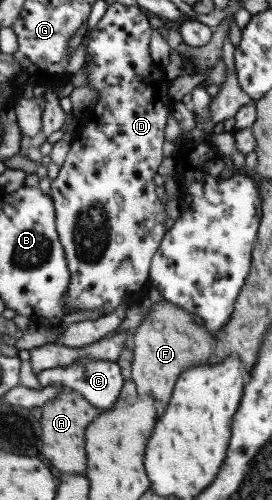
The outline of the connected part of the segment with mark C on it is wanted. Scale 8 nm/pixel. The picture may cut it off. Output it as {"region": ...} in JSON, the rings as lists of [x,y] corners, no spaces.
{"region":[[[81,358],[67,367],[43,369],[41,373],[35,375],[35,379],[42,388],[58,383],[59,386],[65,386],[68,390],[79,392],[89,405],[93,405],[98,410],[113,409],[113,403],[117,401],[124,382],[119,374],[119,366],[115,362],[91,358]]]}

